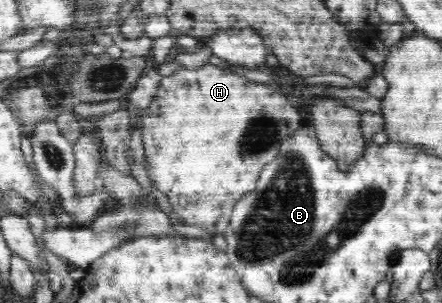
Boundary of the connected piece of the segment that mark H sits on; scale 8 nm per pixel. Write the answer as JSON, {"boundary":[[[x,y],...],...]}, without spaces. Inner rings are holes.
{"boundary":[[[210,63],[198,67],[197,70],[181,68],[179,71],[175,71],[175,73],[162,78],[155,100],[149,105],[149,109],[145,109],[145,113],[141,112],[141,115],[143,118],[143,121],[141,121],[141,131],[143,131],[143,143],[145,143],[145,159],[147,159],[149,167],[151,167],[151,179],[153,179],[153,183],[169,197],[169,201],[173,205],[173,211],[185,221],[185,224],[196,225],[202,230],[213,233],[212,236],[225,234],[235,203],[243,195],[247,195],[247,191],[255,189],[255,183],[257,183],[263,167],[267,163],[271,163],[279,155],[279,145],[281,145],[279,139],[283,139],[283,135],[288,136],[287,133],[292,134],[302,126],[299,111],[291,105],[287,97],[281,94],[281,92],[277,92],[277,90],[273,90],[270,86],[258,83],[253,79],[235,74],[233,71],[219,68]]]}

